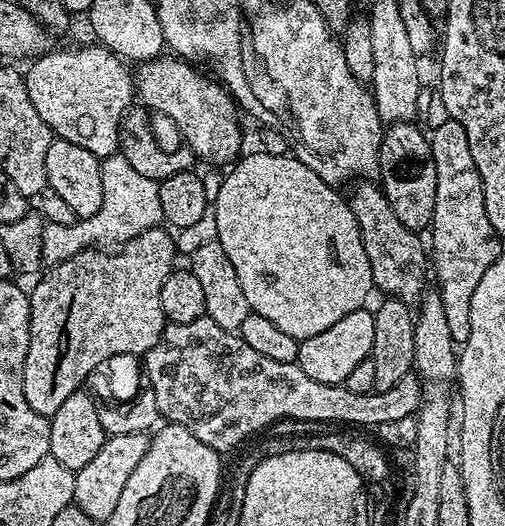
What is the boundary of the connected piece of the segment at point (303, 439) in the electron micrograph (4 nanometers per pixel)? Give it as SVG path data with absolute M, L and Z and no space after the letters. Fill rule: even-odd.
M329 431L309 437L306 435L282 435L281 437L264 435L265 437L249 440L231 450L223 458L220 467L220 489L216 493L216 498L224 497L224 493L228 493L228 497L240 497L240 485L246 485L245 481L240 481L240 477L250 479L250 475L254 471L254 467L258 467L258 463L262 463L274 455L286 455L290 451L304 451L304 445L312 445L312 451L330 451L342 459L346 459L346 463L350 463L350 467L354 467L354 471L358 471L358 475L364 478L365 482L387 482L388 461L384 458L383 451L385 452L385 450L375 440L373 440L374 442L367 441L366 438L355 437L352 433L355 432Z

